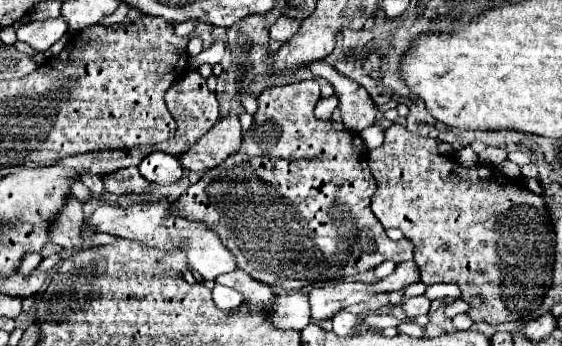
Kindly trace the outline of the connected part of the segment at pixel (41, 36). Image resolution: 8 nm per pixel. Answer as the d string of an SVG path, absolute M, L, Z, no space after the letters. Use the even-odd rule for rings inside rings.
M57 16L23 24L17 30L17 40L27 42L37 52L47 52L63 34L67 34L67 22L63 20L63 16Z

